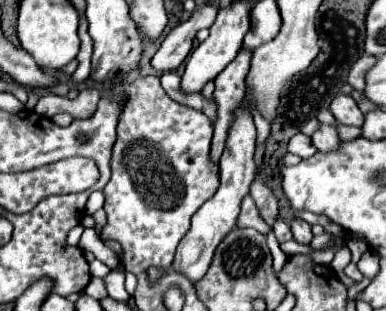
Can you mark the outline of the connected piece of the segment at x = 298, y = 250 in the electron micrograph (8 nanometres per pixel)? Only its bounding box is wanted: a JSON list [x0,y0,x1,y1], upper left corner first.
[280,239,315,256]

